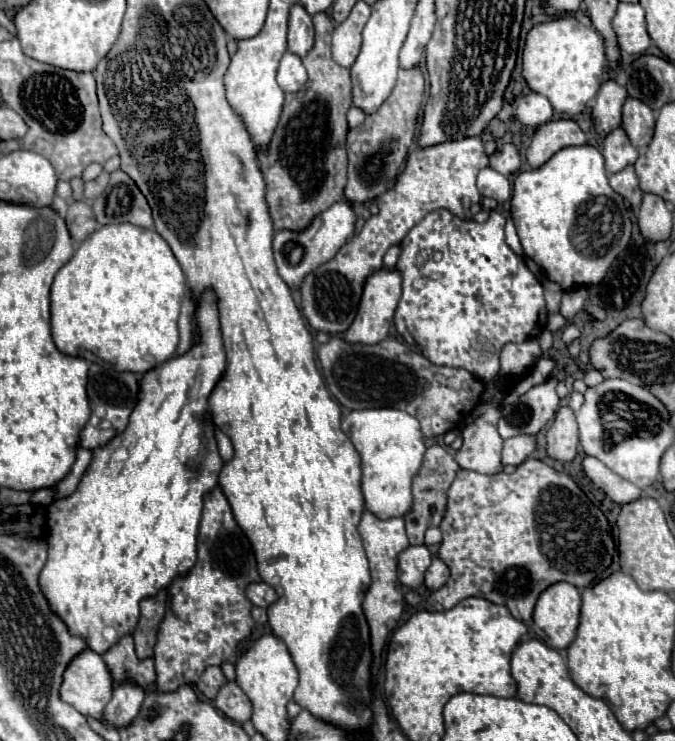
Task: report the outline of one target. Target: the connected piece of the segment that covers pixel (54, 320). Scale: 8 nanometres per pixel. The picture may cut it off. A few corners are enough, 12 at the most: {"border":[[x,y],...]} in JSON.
{"border":[[89,235],[51,285],[65,355],[145,375],[185,295],[161,235]]}

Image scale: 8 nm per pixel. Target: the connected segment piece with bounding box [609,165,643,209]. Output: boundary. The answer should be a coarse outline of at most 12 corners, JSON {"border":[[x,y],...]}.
{"border":[[631,165],[611,175],[609,183],[631,209],[641,205],[643,193]]}

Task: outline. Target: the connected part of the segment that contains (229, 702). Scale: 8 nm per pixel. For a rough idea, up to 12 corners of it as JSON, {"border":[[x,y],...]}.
{"border":[[225,683],[213,703],[237,723],[251,719],[251,701],[237,683]]}

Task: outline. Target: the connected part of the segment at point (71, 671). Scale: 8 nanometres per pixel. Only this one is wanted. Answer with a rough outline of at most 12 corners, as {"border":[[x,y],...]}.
{"border":[[83,649],[59,687],[65,703],[101,719],[111,673],[101,655]]}

